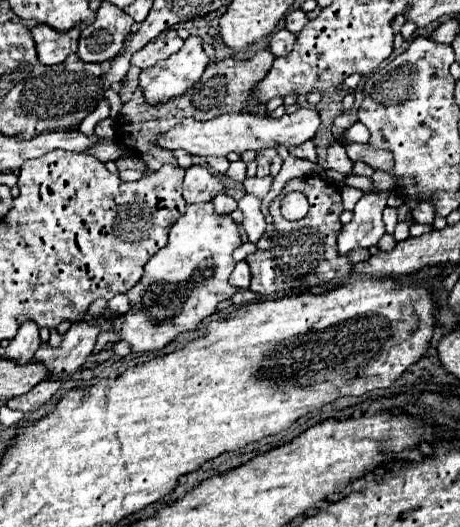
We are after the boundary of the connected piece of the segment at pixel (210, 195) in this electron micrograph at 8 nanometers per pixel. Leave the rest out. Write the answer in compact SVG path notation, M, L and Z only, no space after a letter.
M189 166L185 172L185 184L183 184L183 198L187 204L193 202L211 202L219 192L225 192L239 200L243 196L241 190L225 188L223 182L211 174L205 166Z

